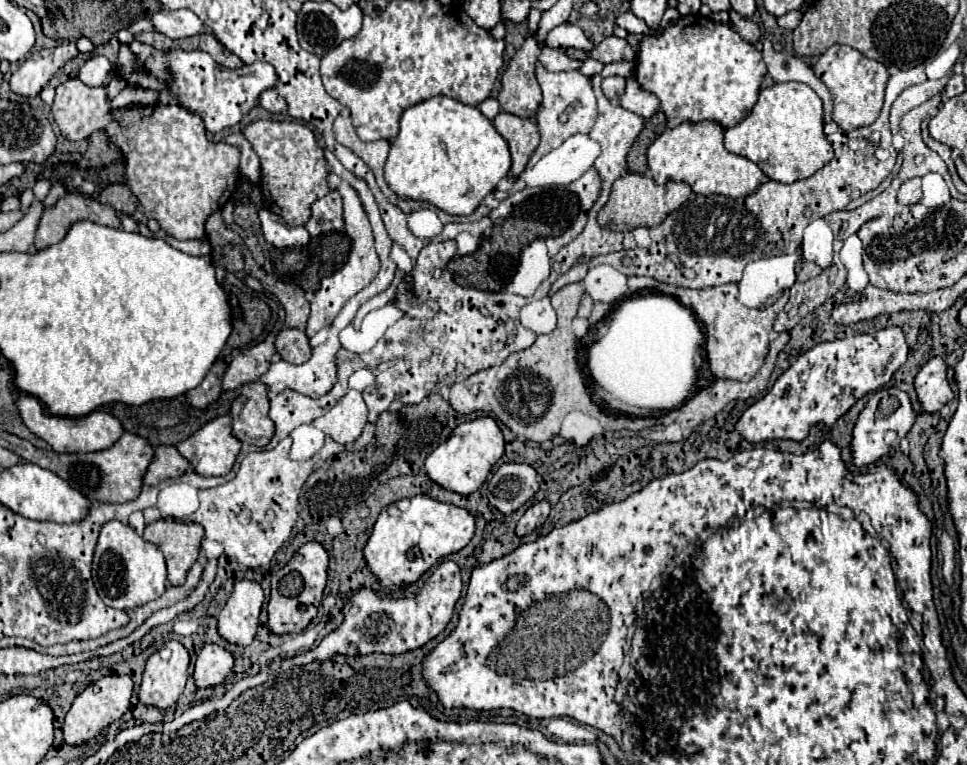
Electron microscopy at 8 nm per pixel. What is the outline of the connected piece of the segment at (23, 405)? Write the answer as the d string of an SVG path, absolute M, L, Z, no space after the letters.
M20 395L14 405L18 407L24 425L40 439L44 439L56 453L90 453L90 451L102 451L112 447L118 437L124 433L120 421L104 411L94 411L84 417L58 417L50 415L42 403L32 395Z

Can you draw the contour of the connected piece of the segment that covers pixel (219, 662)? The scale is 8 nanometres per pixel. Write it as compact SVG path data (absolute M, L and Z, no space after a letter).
M208 643L202 647L194 667L194 681L198 687L212 687L226 679L234 667L234 657L228 649Z

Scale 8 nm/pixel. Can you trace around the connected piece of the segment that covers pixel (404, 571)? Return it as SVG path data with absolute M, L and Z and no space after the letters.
M428 495L400 499L382 509L372 535L364 547L366 565L378 575L384 591L414 583L442 557L466 547L476 531L474 515L452 503L440 503Z

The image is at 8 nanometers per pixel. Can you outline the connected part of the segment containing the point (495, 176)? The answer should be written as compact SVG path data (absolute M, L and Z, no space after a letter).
M430 97L408 107L400 119L400 133L392 141L384 177L392 191L396 191L404 199L428 201L438 209L450 215L470 215L484 197L496 189L502 177L508 177L510 171L510 151L504 137L494 129L494 125L470 105L464 105L450 97Z

